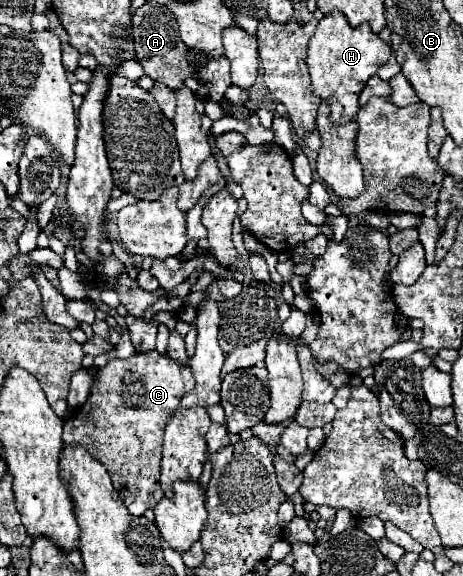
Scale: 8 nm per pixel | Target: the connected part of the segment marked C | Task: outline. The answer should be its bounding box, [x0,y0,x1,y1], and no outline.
[63,349,195,515]

